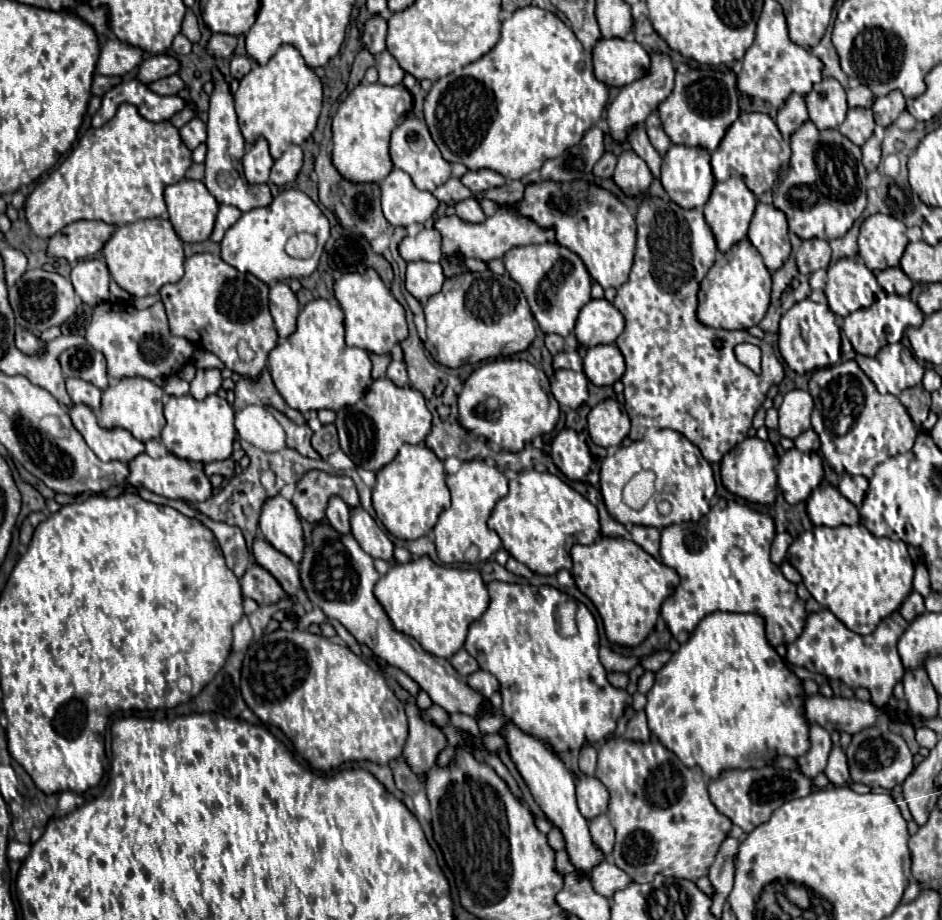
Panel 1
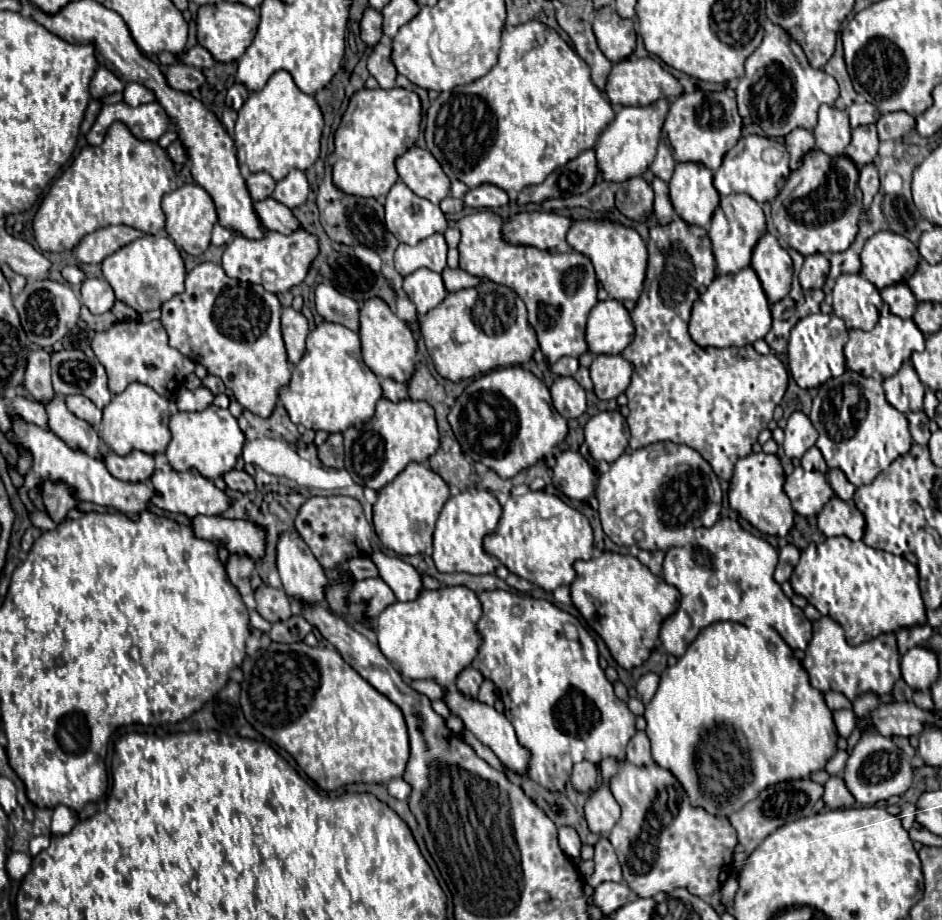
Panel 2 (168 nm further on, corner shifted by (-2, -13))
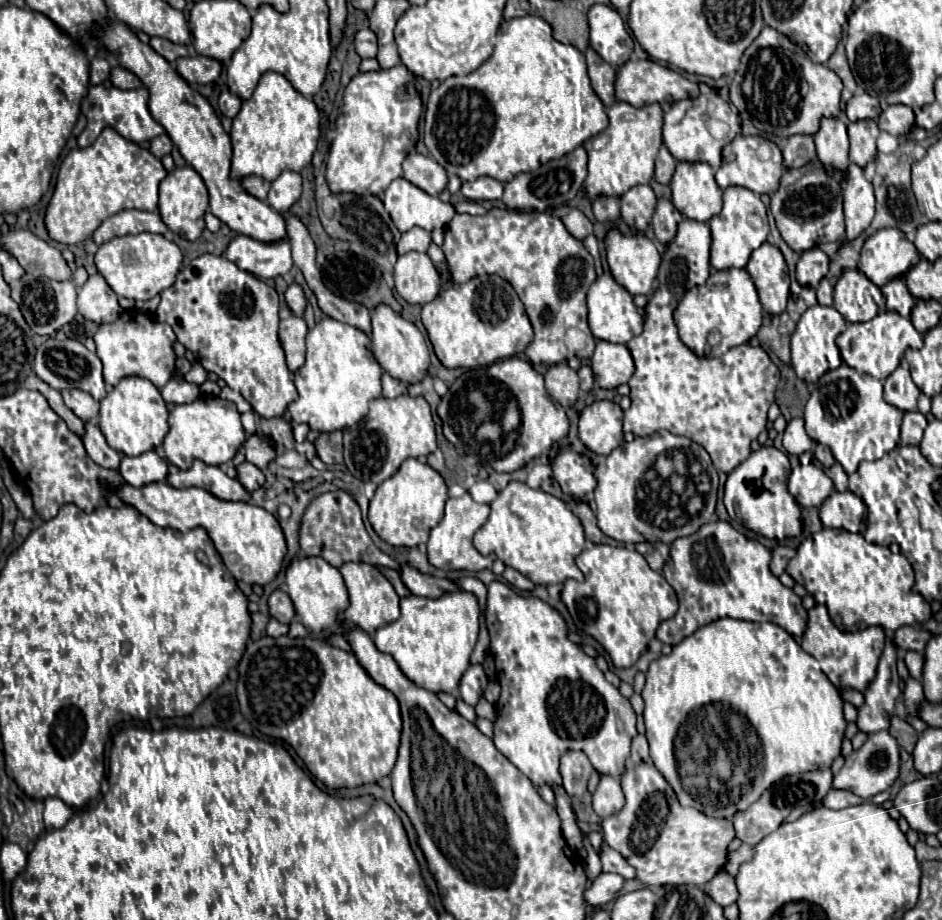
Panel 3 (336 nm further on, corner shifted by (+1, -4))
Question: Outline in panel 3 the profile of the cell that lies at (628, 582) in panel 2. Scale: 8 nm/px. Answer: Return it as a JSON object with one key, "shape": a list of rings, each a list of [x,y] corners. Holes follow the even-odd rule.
{"shape":[[[596,544],[578,554],[576,566],[586,580],[566,580],[562,588],[562,602],[574,624],[608,650],[616,668],[632,666],[654,638],[658,624],[676,614],[678,600],[674,588],[660,572],[654,572],[648,566],[642,554],[624,546]]]}

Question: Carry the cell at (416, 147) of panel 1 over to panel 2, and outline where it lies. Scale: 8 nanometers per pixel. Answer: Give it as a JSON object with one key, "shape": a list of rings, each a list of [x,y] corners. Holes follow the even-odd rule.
{"shape":[[[413,147],[401,155],[397,159],[397,173],[413,193],[435,205],[449,195],[449,177],[427,149]]]}

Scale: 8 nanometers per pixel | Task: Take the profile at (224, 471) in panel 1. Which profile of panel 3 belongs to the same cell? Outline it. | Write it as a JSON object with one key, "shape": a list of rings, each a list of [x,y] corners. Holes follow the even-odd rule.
{"shape":[[[250,462],[238,464],[238,466],[236,466],[236,472],[238,472],[238,482],[240,482],[248,492],[252,492],[252,490],[256,490],[256,488],[260,488],[260,486],[264,484],[264,474],[262,474],[262,470],[256,468],[256,466],[250,464]]]}

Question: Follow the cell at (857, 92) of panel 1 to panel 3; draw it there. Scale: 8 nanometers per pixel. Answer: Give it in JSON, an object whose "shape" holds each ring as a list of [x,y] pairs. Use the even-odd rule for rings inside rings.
{"shape":[[[866,92],[856,94],[846,102],[846,116],[850,122],[862,120],[862,118],[876,118],[876,116],[880,116],[880,112],[882,112],[880,102]]]}

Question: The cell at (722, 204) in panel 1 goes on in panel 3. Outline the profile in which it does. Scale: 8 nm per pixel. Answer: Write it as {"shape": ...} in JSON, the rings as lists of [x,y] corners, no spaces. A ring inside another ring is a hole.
{"shape":[[[730,186],[724,190],[724,208],[708,224],[712,230],[710,264],[716,270],[744,268],[752,250],[756,250],[762,242],[766,242],[768,236],[768,218],[760,196],[742,186]]]}

